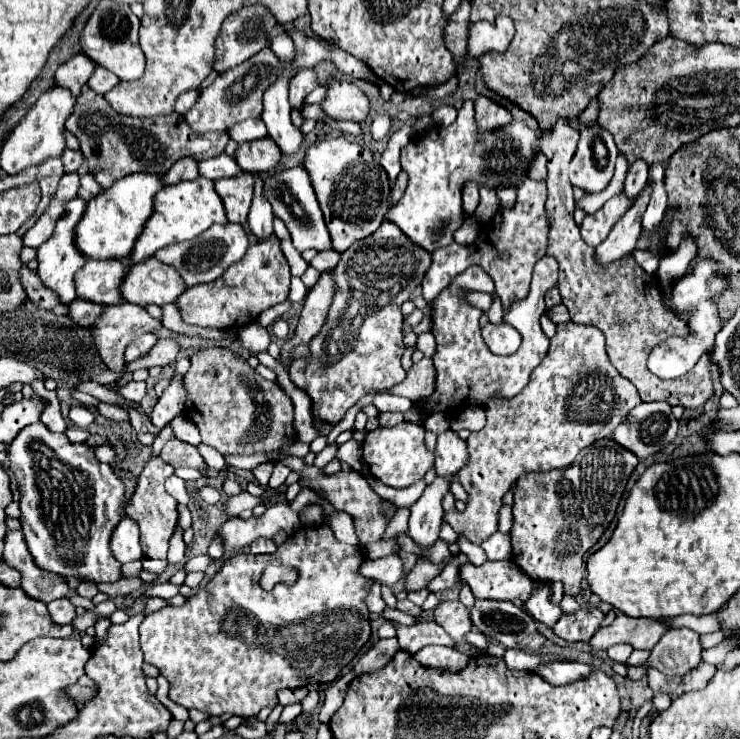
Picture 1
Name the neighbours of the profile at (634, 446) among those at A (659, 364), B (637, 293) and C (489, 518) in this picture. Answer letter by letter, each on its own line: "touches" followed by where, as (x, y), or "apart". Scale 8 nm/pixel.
A: apart
B: touches (658, 400)
C: touches (625, 417)

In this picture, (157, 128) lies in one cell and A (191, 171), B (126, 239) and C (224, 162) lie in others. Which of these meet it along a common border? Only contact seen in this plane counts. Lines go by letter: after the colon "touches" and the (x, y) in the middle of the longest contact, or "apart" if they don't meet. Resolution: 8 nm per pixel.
A: touches (179, 159)
B: touches (128, 176)
C: touches (211, 157)

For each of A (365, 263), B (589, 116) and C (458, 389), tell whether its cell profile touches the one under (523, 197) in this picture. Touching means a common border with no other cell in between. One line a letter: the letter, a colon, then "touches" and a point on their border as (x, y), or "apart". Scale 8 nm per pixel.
A: touches (427, 270)
B: apart
C: touches (463, 271)

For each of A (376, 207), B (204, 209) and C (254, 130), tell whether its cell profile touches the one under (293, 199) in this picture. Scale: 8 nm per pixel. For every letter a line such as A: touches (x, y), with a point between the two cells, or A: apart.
A: touches (318, 204)
B: apart
C: apart

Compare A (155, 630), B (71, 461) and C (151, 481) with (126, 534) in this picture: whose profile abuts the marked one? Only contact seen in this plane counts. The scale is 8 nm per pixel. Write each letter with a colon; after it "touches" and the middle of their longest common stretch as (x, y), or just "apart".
A: apart
B: touches (110, 539)
C: touches (139, 532)

